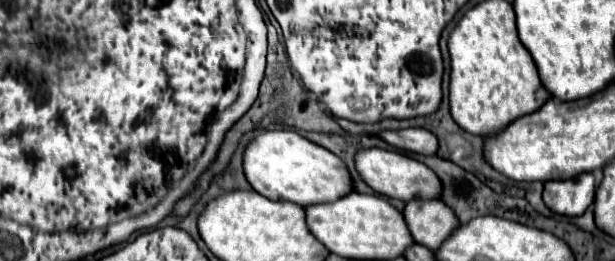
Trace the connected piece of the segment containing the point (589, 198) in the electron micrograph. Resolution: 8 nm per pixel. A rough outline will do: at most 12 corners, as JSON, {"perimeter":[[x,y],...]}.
{"perimeter":[[581,173],[547,181],[545,205],[579,217],[595,199],[595,179]]}

